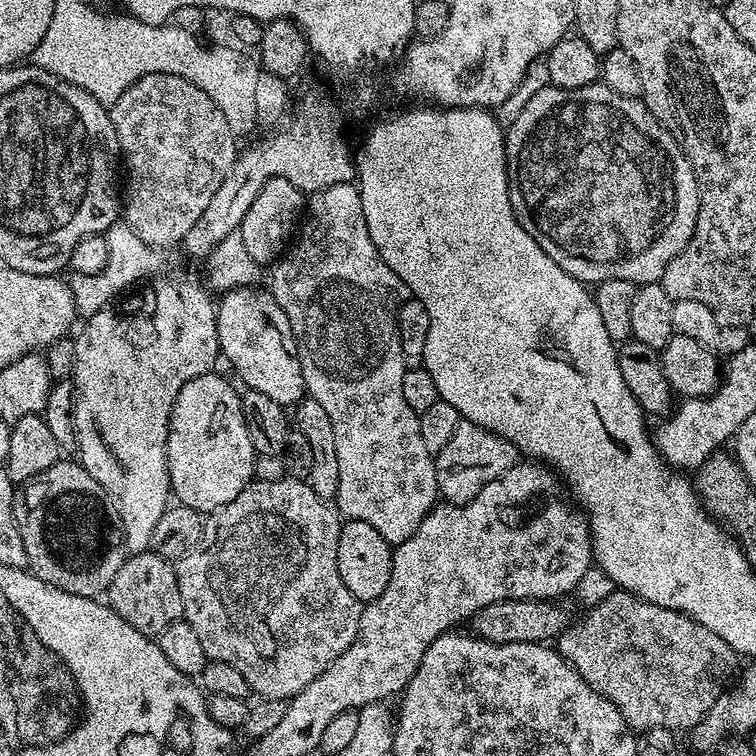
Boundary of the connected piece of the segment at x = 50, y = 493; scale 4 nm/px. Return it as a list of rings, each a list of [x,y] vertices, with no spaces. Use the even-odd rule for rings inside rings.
[[[61,458],[54,466],[50,466],[50,470],[42,470],[42,474],[38,474],[35,478],[29,480],[27,484],[23,485],[22,495],[19,497],[16,506],[16,524],[20,527],[22,546],[26,550],[28,568],[32,575],[58,590],[66,590],[66,594],[78,594],[79,596],[91,596],[93,598],[99,597],[101,594],[107,593],[110,582],[114,582],[114,574],[118,574],[118,570],[122,570],[126,559],[126,545],[124,543],[124,527],[120,521],[118,510],[108,491],[98,482],[94,482],[94,478],[90,478],[87,470],[75,459]]]

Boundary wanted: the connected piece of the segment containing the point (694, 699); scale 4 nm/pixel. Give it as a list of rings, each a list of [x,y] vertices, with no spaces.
[[[617,590],[606,602],[598,602],[598,606],[587,609],[583,615],[577,624],[576,621],[569,623],[560,633],[558,651],[602,698],[618,706],[618,714],[622,714],[629,728],[637,733],[643,734],[651,728],[695,728],[729,687],[728,679],[737,675],[738,653],[722,642],[714,630],[706,630],[706,626],[694,622],[684,612],[654,606],[631,592]]]

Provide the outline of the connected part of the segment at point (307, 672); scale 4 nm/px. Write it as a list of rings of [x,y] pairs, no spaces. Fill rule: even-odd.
[[[285,478],[278,482],[262,482],[253,479],[252,483],[244,487],[242,494],[234,498],[234,502],[226,502],[222,508],[205,519],[200,545],[190,550],[190,554],[186,554],[175,565],[178,590],[182,590],[183,620],[194,626],[208,659],[234,666],[234,670],[240,671],[242,678],[246,678],[257,697],[266,700],[291,700],[293,696],[306,690],[306,686],[310,686],[314,678],[322,675],[352,645],[358,634],[362,604],[354,598],[354,594],[350,594],[350,590],[346,590],[346,582],[342,582],[342,574],[338,574],[338,538],[341,523],[337,509],[329,501],[318,498],[318,494],[314,494],[312,487],[305,481]]]

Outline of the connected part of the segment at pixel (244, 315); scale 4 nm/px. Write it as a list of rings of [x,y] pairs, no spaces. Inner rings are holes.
[[[249,286],[236,288],[232,292],[223,293],[216,309],[216,325],[218,326],[218,342],[223,359],[232,363],[236,376],[245,385],[245,389],[266,394],[266,398],[274,398],[274,402],[285,406],[295,406],[305,399],[306,389],[304,375],[300,369],[300,358],[297,355],[296,335],[290,326],[290,318],[278,306],[271,291],[259,292],[259,287]]]

